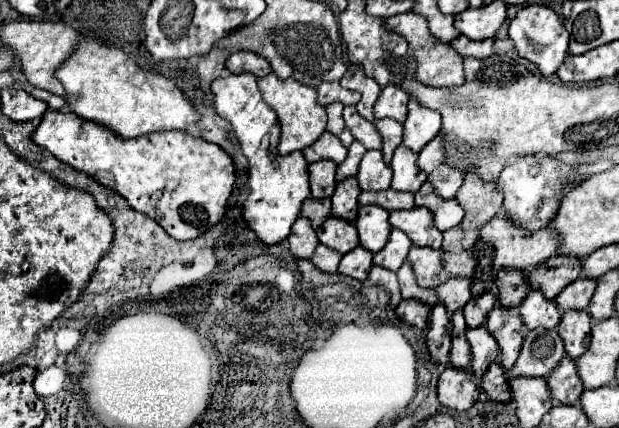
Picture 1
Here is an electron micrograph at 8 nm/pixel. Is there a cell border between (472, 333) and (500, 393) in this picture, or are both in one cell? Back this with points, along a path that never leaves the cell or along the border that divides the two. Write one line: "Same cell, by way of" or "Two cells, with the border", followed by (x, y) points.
Two cells, with the border (479, 380), (482, 379), (483, 374), (489, 369), (489, 366), (494, 361), (498, 361)

